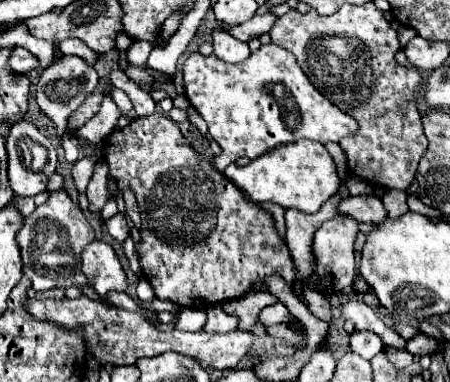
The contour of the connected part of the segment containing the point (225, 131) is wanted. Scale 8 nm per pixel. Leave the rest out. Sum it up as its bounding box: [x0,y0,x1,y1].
[182,43,358,173]

